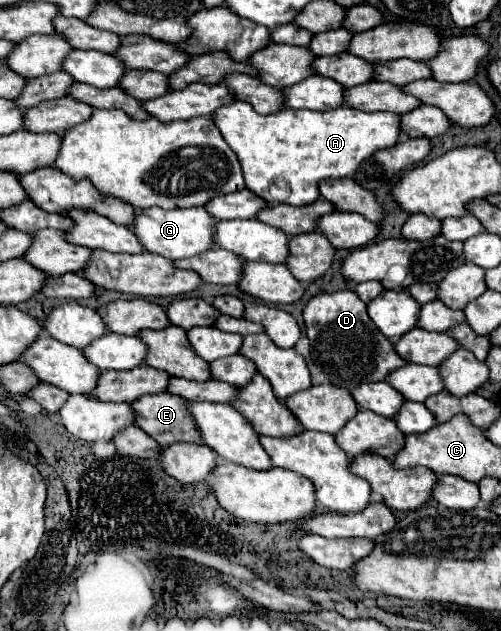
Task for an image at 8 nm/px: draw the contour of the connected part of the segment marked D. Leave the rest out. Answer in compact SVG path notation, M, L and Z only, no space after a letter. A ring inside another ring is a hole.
M353 290L313 296L303 310L303 318L307 338L311 340L313 364L339 388L353 390L365 382L387 380L393 370L407 364L369 318L367 304Z

